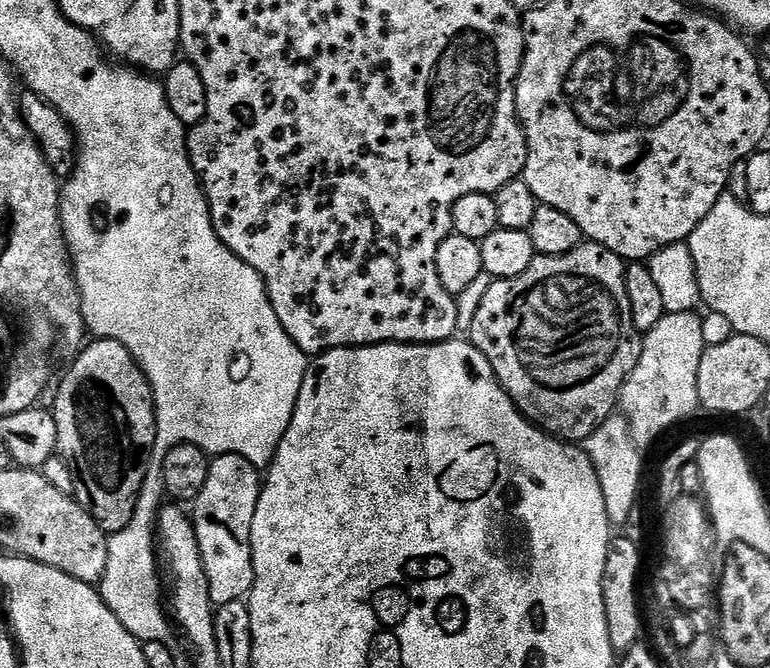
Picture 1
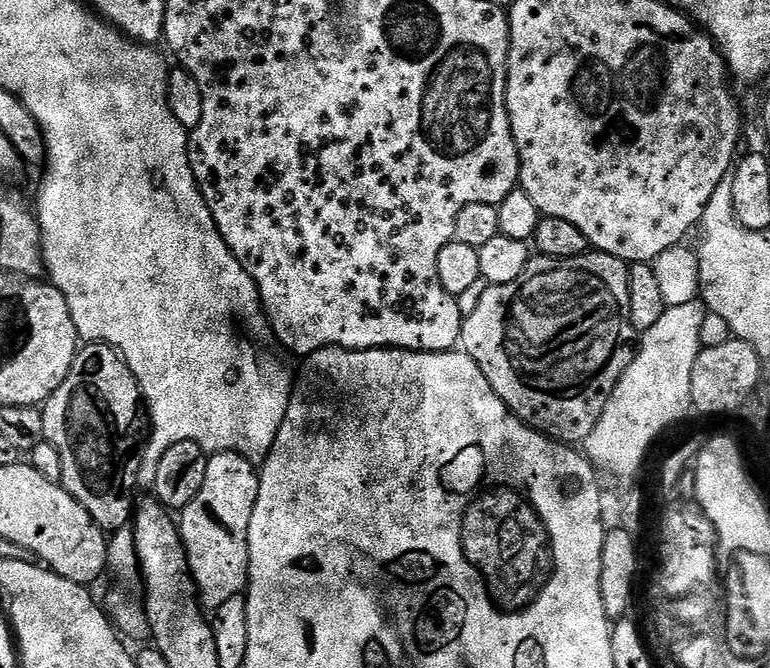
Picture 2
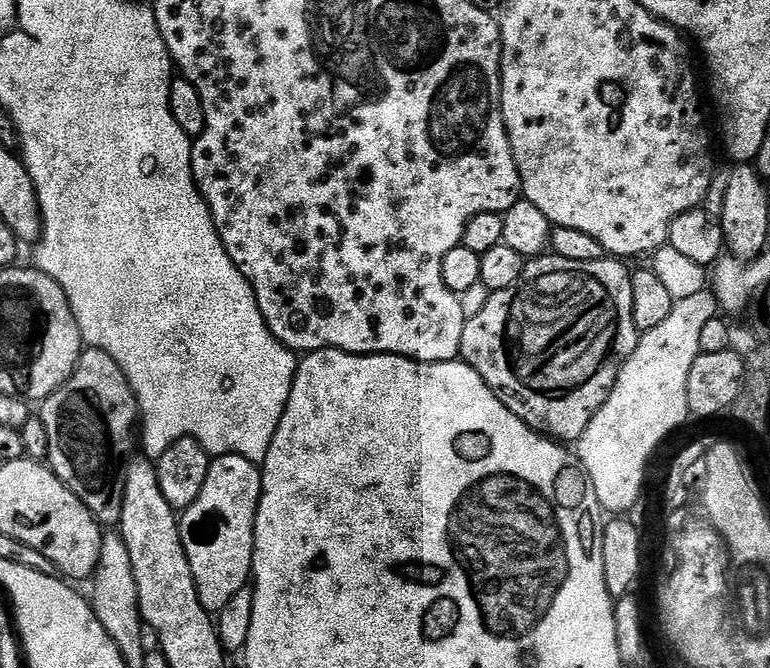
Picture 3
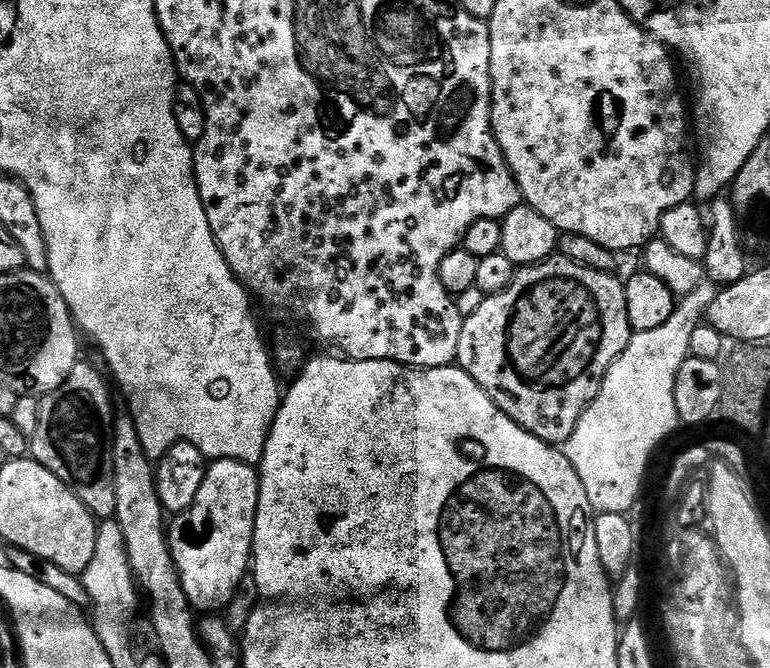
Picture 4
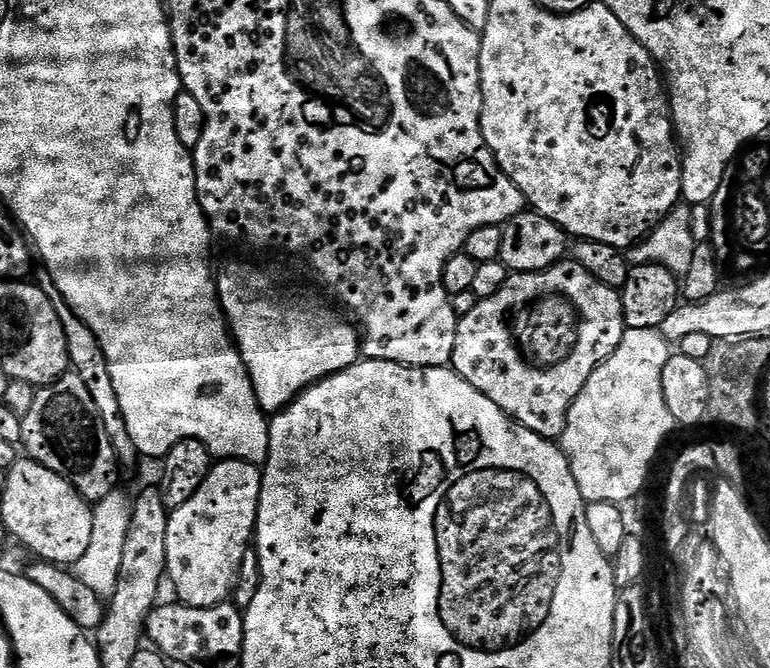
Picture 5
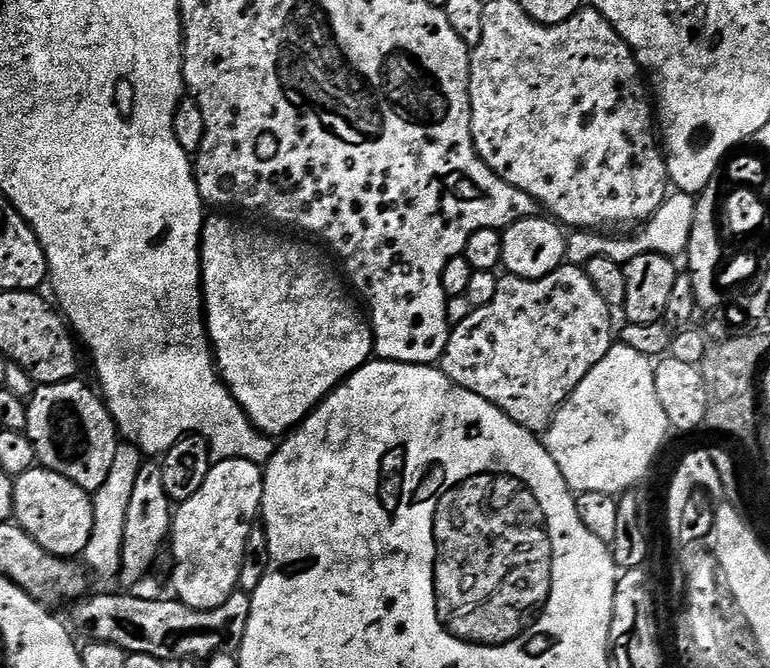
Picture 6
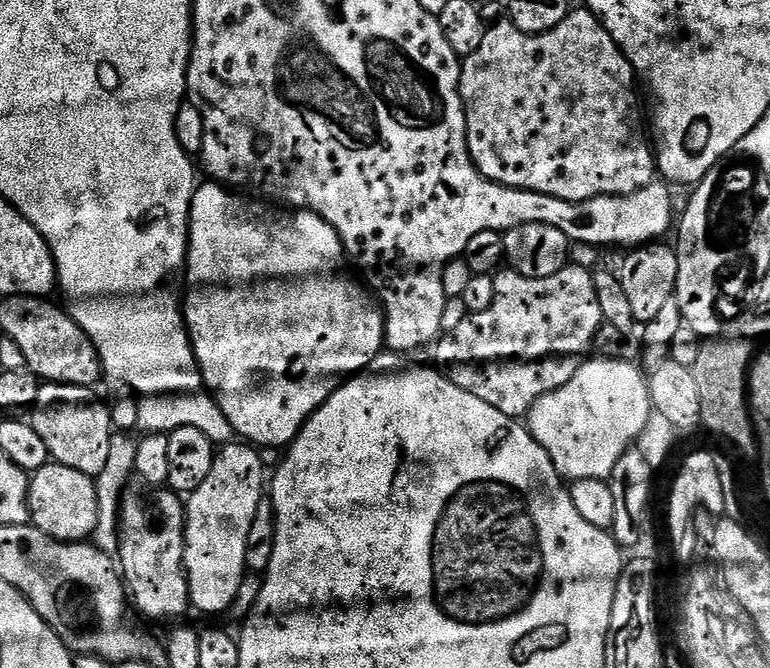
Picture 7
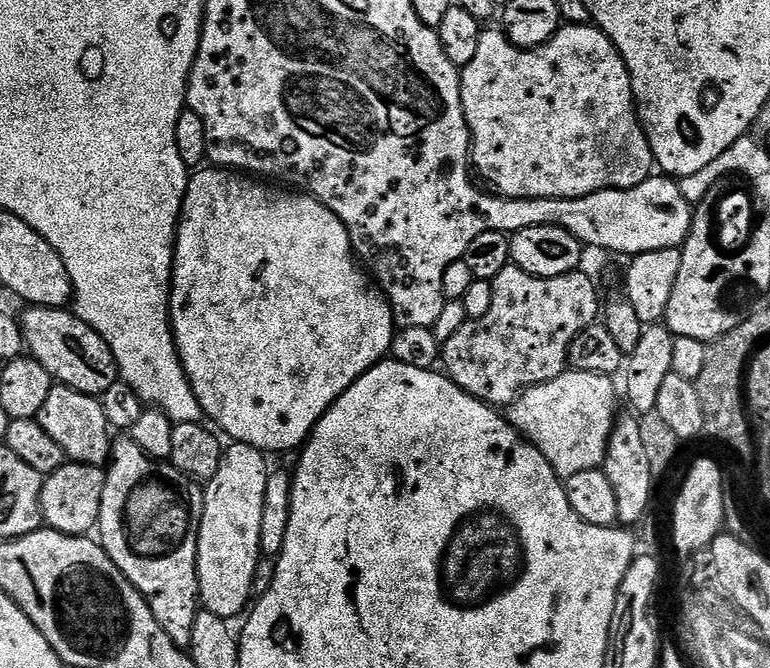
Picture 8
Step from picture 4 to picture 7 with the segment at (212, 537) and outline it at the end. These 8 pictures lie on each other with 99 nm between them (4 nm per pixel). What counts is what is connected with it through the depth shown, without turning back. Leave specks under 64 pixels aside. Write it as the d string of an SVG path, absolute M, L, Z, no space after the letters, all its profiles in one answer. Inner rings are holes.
M229 442L217 451L206 482L187 497L184 574L188 577L188 598L195 611L197 608L200 612L227 613L236 600L246 575L246 538L254 514L266 496L264 471L261 453L253 445Z

